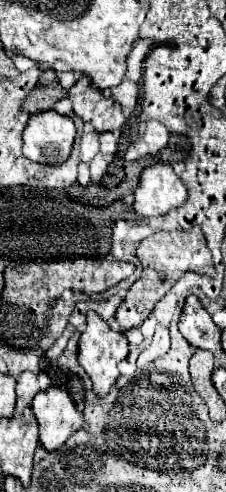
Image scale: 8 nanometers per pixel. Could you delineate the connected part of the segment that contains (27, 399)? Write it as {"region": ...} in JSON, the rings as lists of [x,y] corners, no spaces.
{"region":[[[24,371],[20,377],[18,377],[18,385],[16,385],[16,393],[18,393],[18,401],[16,401],[16,411],[22,413],[34,399],[34,395],[40,391],[38,387],[38,379],[34,373],[30,371]]]}

